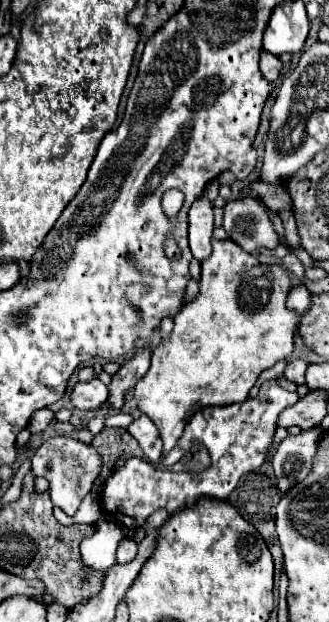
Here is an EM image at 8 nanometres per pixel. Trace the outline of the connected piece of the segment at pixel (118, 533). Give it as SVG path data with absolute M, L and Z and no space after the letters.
M101 517L95 523L95 533L83 539L79 551L85 567L95 571L105 571L115 565L115 551L123 537L129 535L129 529L123 529L117 521Z

